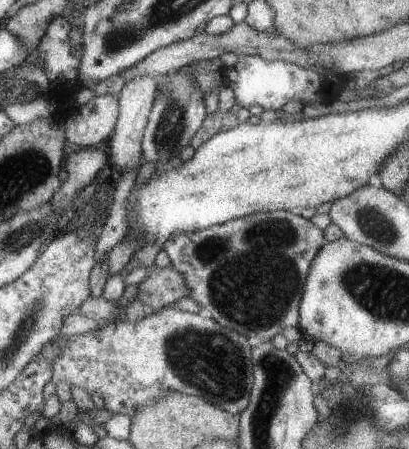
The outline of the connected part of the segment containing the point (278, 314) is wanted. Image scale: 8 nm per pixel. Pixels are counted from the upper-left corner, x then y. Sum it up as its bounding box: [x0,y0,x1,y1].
[162,210,325,341]

